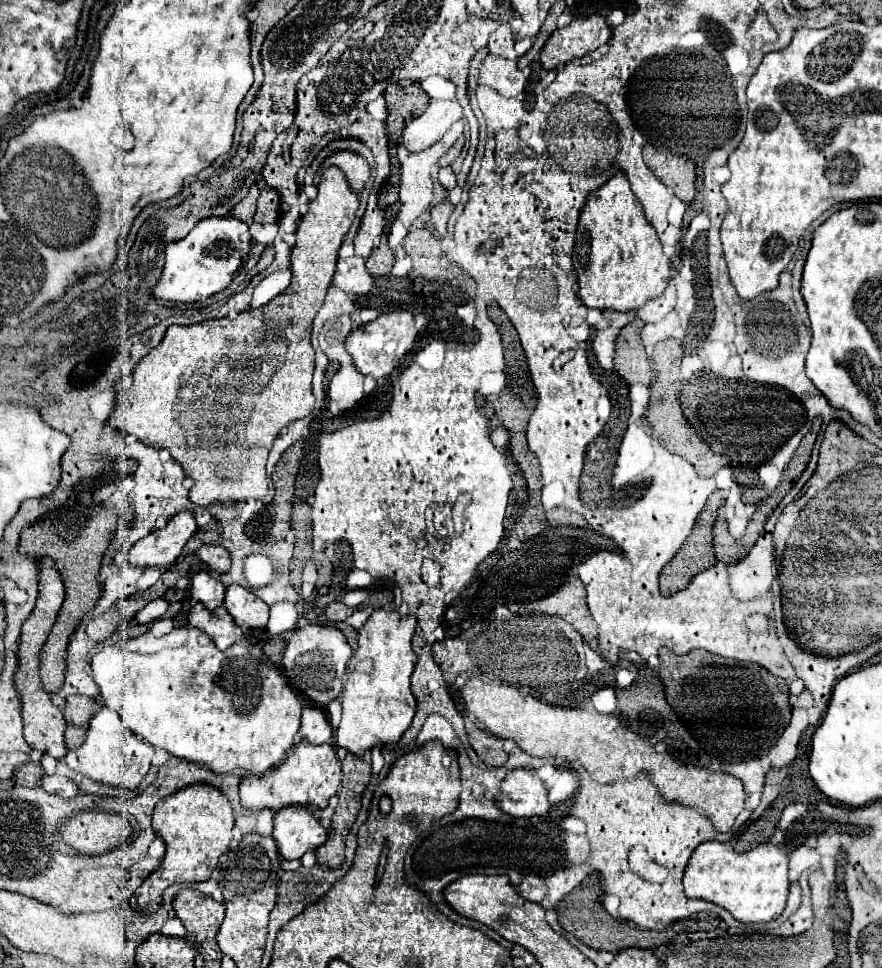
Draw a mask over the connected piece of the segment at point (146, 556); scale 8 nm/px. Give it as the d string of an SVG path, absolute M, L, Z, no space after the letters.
M192 511L176 513L164 529L156 529L140 539L128 553L126 561L134 567L166 567L178 559L182 547L198 531Z

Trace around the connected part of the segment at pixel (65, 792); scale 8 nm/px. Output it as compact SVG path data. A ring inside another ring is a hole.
M44 775L42 787L44 787L44 791L60 795L60 797L76 797L78 795L78 785L72 779L66 779L60 775Z

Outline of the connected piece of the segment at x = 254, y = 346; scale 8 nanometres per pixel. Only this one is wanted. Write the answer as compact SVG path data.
M338 167L324 169L318 183L318 197L308 205L308 213L302 217L296 231L290 287L266 305L242 311L234 319L222 317L194 325L170 325L160 345L134 367L134 383L118 397L118 407L110 415L110 423L122 433L138 437L142 443L156 443L156 447L168 449L184 467L184 473L194 479L194 487L190 489L192 503L208 507L222 501L266 497L266 457L278 431L292 419L306 417L316 403L312 395L312 319L322 307L324 295L332 283L338 249L354 221L358 203L360 195L348 185L344 171Z

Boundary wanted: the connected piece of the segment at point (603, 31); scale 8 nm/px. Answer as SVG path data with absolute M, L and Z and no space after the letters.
M590 15L586 19L574 19L570 25L556 29L544 45L544 67L554 69L560 63L568 63L576 57L584 57L596 51L612 37L612 27L606 15Z

